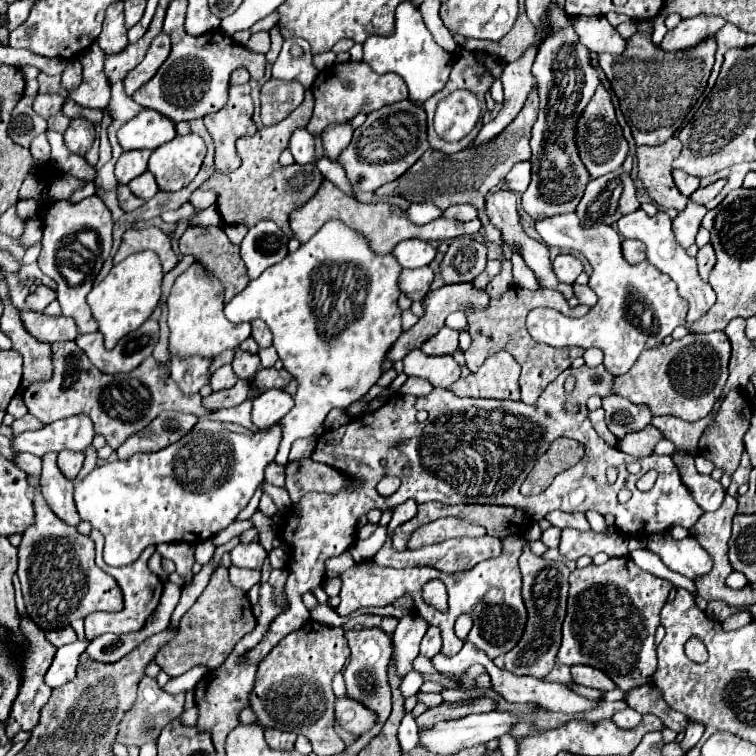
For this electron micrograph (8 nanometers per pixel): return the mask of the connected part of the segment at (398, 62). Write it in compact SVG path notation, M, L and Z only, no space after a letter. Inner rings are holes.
M402 2L396 10L396 32L392 36L370 36L364 42L363 61L378 74L394 72L404 78L410 100L424 102L444 88L450 68L454 64L454 56L434 42L432 34L422 22L420 10L414 8L410 2Z

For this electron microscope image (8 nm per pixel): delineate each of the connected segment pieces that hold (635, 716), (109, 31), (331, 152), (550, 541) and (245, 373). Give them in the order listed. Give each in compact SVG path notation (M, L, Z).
M626 708L626 710L622 710L622 712L616 712L616 714L612 716L612 720L614 720L614 724L616 724L618 728L636 728L636 726L640 724L640 720L642 720L642 714L638 714L638 712L632 710L632 708Z
M112 4L112 8L108 8L106 18L104 18L104 30L98 36L96 44L106 52L122 52L128 44L128 36L126 36L126 26L124 26L124 12L122 12L122 4Z
M350 122L344 124L328 124L328 128L322 132L322 142L326 148L326 156L330 160L336 160L340 152L350 144L354 134L354 128Z
M550 526L550 528L542 534L540 540L542 540L548 548L558 548L558 542L560 542L560 528Z
M236 348L236 356L234 356L232 366L234 366L234 372L236 372L238 378L248 380L260 370L258 368L260 366L260 358L256 354L248 354L248 352L242 352L240 348Z

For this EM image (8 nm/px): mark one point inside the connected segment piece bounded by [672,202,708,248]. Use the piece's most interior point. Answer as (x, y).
(686, 224)

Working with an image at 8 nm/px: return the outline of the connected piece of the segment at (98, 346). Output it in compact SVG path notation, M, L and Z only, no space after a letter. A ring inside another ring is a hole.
M148 318L142 328L120 338L112 350L104 346L104 336L100 332L78 334L74 342L86 352L98 370L106 374L120 374L138 368L152 354L158 344L158 334L158 322Z

